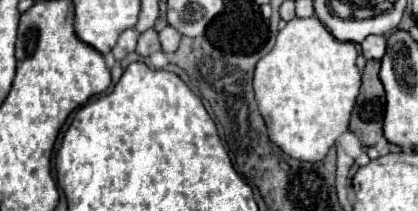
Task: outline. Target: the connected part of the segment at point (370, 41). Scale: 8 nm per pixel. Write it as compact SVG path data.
M367 36L361 42L361 48L363 48L363 56L367 60L371 60L371 58L381 60L385 50L387 50L387 40L385 40L385 36Z

